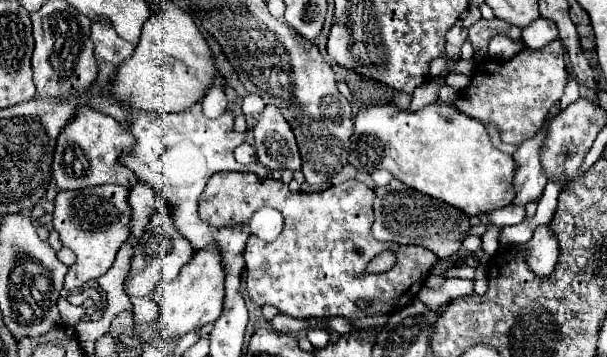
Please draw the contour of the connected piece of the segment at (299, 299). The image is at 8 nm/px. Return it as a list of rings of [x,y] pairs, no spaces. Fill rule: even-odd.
[[[222,172],[214,174],[210,182],[206,184],[202,196],[200,196],[200,218],[206,220],[212,226],[230,226],[236,222],[248,224],[252,214],[262,206],[272,206],[282,212],[284,216],[284,230],[274,242],[264,242],[258,236],[250,236],[246,242],[244,258],[246,258],[246,290],[250,298],[258,304],[274,304],[282,314],[294,316],[294,318],[334,318],[342,316],[346,320],[358,320],[364,316],[376,316],[376,314],[392,314],[406,304],[410,304],[420,288],[424,286],[430,268],[436,264],[438,256],[434,252],[422,248],[422,246],[400,246],[394,242],[378,242],[372,236],[372,222],[374,222],[374,210],[372,210],[374,190],[358,180],[348,180],[338,186],[330,186],[324,192],[292,192],[284,182],[268,178],[264,182],[258,182],[254,174],[242,174],[242,172]],[[382,252],[394,252],[396,264],[392,270],[382,274],[362,274],[366,264],[382,254]],[[358,300],[368,300],[368,310],[360,310],[356,306]]]

